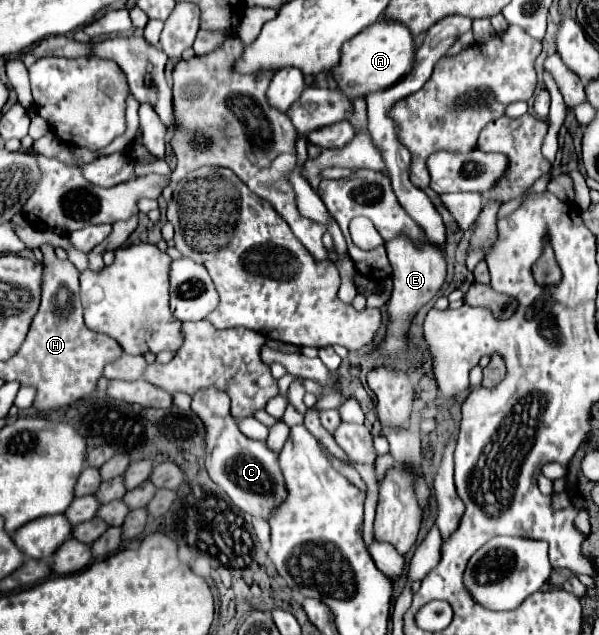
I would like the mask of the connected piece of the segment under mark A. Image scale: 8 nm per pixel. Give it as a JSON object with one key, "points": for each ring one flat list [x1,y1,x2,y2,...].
{"points":[[379,20,373,26,365,28,343,46,339,64,333,70,333,76,339,84,339,90,349,98,365,98,371,92,379,92,391,88,403,76,409,74,413,66,415,42,413,34,397,22]]}

